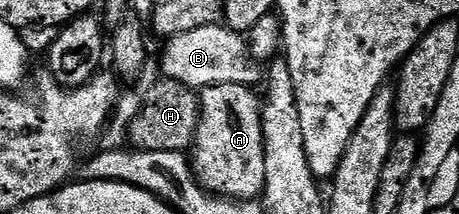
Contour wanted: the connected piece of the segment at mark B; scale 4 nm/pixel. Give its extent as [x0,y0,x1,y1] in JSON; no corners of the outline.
[163,23,262,91]

